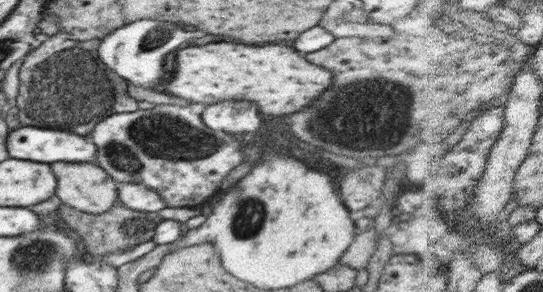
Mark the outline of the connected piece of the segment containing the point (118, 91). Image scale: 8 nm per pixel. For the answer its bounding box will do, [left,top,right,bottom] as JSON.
[16,31,138,135]

